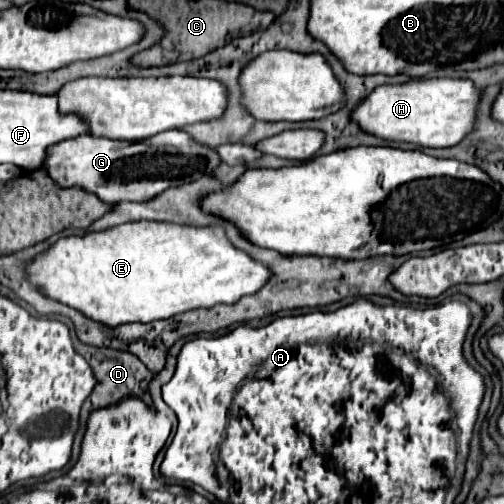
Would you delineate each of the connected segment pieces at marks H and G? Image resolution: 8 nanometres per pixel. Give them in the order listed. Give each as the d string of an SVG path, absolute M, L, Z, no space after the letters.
M410 79L398 85L380 85L352 109L350 119L360 129L384 141L402 141L418 147L450 147L474 127L480 91L468 79Z
M180 129L162 131L140 141L114 141L106 137L80 135L76 139L64 139L46 149L44 169L58 187L80 187L94 193L100 201L116 205L120 201L148 201L158 197L168 187L196 181L200 175L218 167L218 155L214 149L196 143L188 133Z

